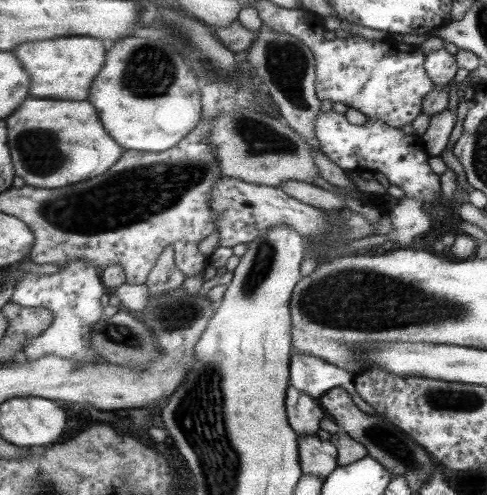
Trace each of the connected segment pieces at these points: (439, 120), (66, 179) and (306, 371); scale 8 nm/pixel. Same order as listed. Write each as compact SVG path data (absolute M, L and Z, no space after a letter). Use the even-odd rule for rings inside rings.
M450 108L430 117L429 126L422 138L426 141L426 150L429 151L431 157L440 156L448 146L450 133L456 126L456 118L458 118L456 111L452 111Z
M30 98L14 118L6 118L10 122L10 142L14 142L14 166L18 166L18 176L24 178L28 186L61 189L66 185L74 185L94 176L106 173L106 170L121 160L125 148L116 144L102 128L98 114L90 102L70 102L70 100L40 100Z
M292 349L289 384L296 390L320 399L328 390L342 387L357 396L354 386L355 375L344 368L338 368L318 356L306 356Z

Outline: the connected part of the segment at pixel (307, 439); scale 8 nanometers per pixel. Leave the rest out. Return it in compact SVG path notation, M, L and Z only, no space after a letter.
M298 435L298 442L304 474L326 478L340 465L334 443L321 440L318 435Z

